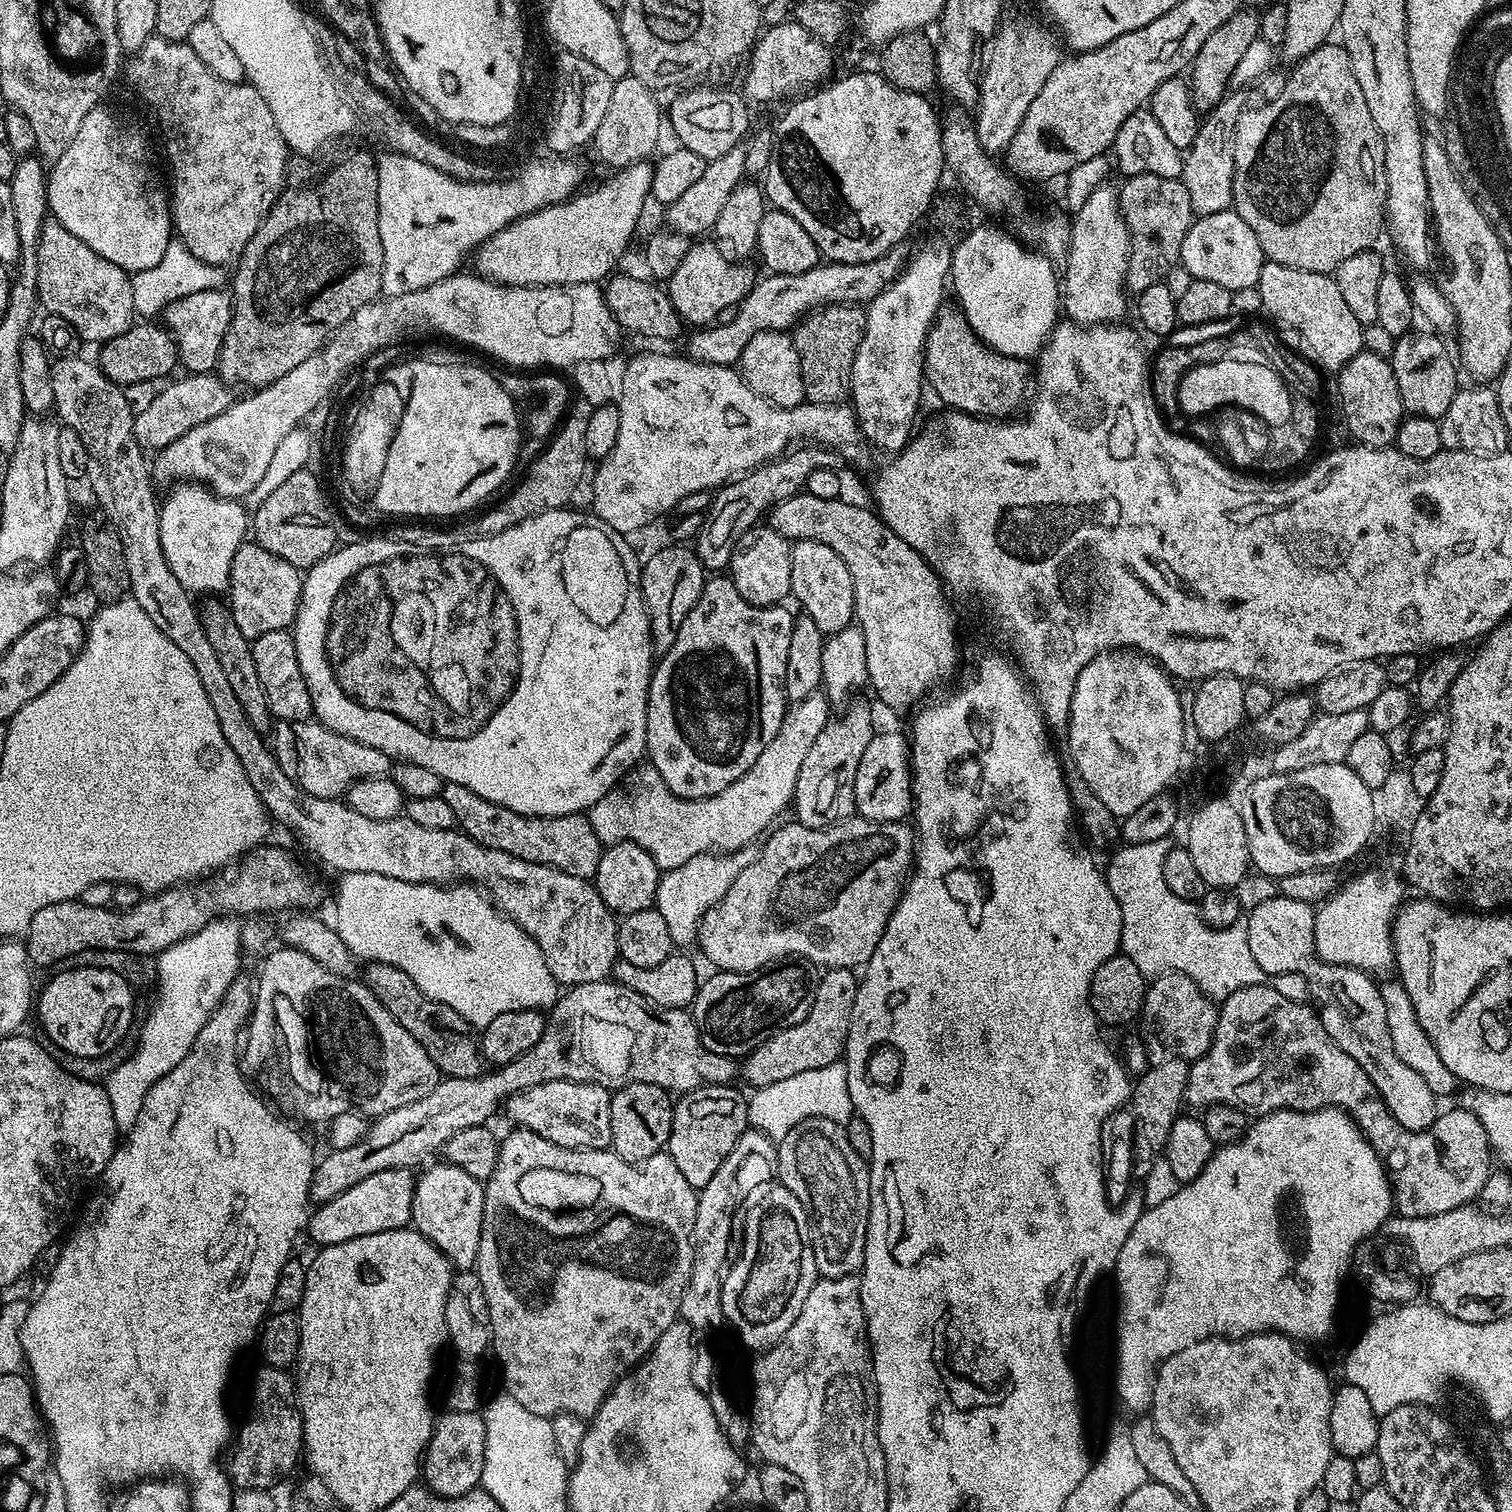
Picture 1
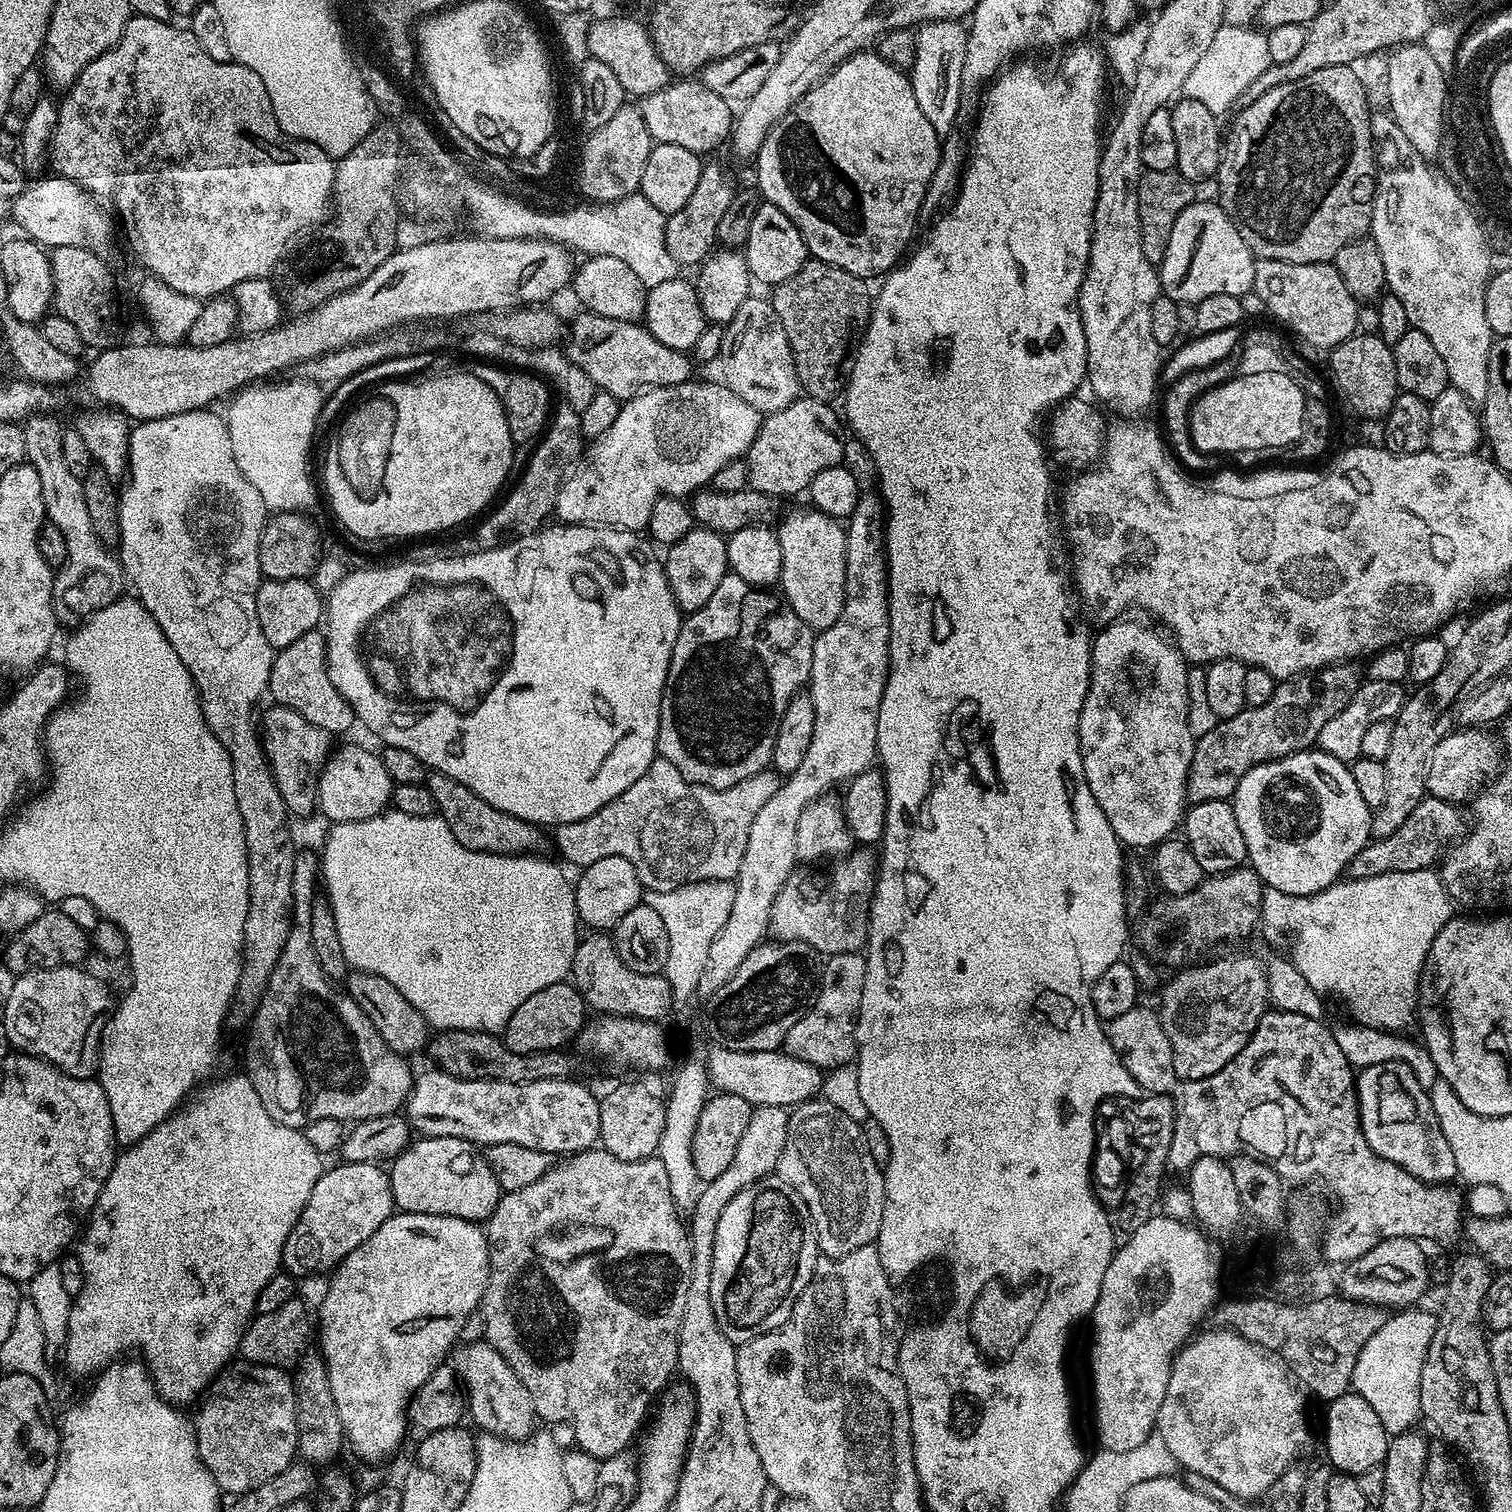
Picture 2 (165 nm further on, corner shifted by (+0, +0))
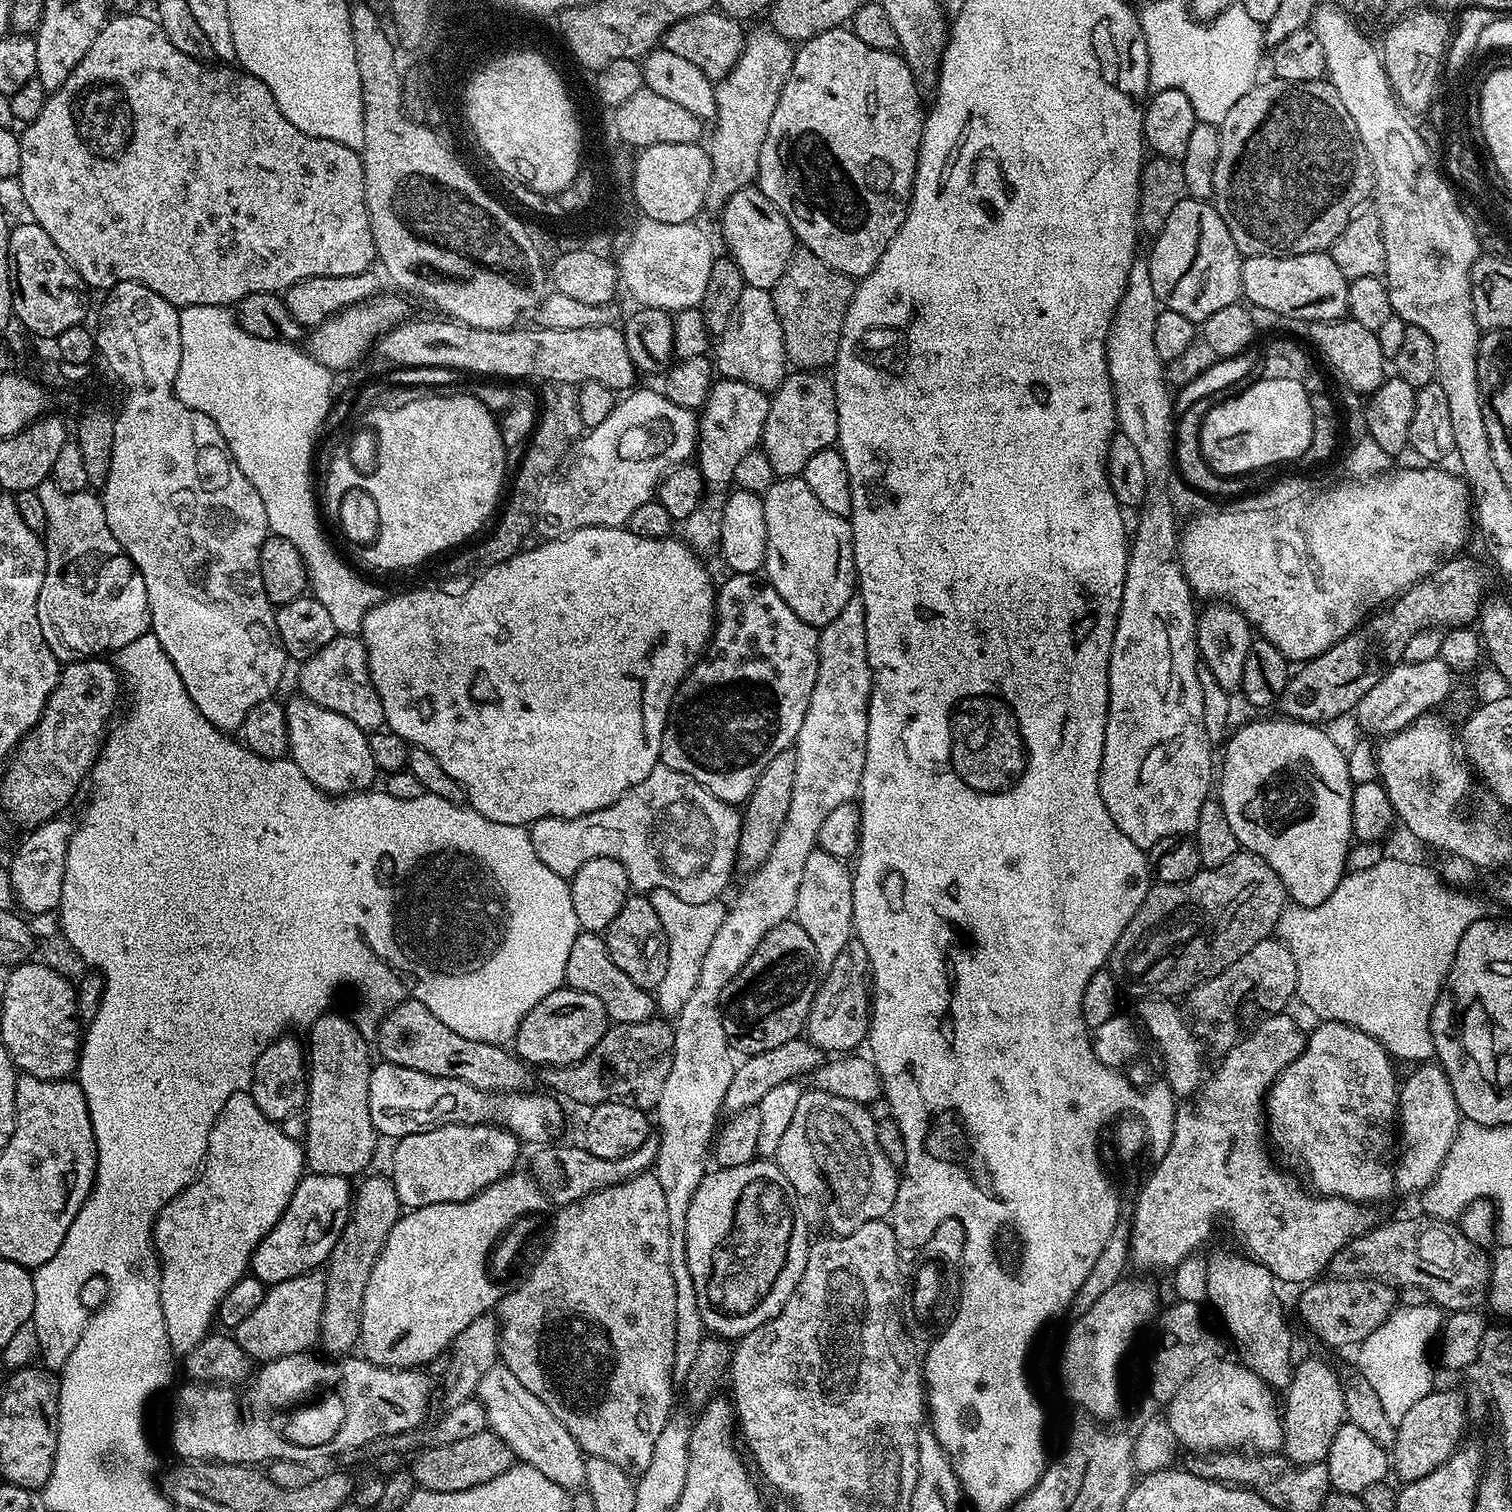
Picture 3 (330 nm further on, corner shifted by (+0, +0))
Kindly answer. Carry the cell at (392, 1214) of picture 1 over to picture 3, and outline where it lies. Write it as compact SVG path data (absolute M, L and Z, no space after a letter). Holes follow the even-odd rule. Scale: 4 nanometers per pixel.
M305 1174L301 1176L282 1218L262 1238L254 1250L250 1265L251 1275L258 1277L265 1286L286 1282L291 1276L303 1276L323 1265L334 1250L348 1216L352 1212L354 1184L347 1176L334 1174Z

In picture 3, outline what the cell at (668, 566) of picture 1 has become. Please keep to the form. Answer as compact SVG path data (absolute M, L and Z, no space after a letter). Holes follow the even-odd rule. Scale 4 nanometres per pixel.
M720 378L713 383L704 407L699 409L700 435L696 438L694 463L704 479L704 493L694 514L679 521L678 532L684 543L701 558L708 558L711 552L716 554L720 551L722 510L734 484L734 470L743 456L763 441L766 414L770 414L771 405L769 393L765 389L750 386L750 382Z

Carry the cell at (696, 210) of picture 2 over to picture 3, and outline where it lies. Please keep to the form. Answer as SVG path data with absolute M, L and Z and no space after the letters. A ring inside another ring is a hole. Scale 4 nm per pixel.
M760 28L757 32L749 31L744 41L744 49L736 65L716 85L716 119L712 132L712 141L706 144L708 156L712 160L710 186L706 190L705 205L709 209L719 210L724 203L738 190L749 187L760 175L760 155L762 142L766 142L766 130L770 130L770 118L774 118L774 106L778 106L778 98L792 73L792 57L794 48L789 41L775 30Z

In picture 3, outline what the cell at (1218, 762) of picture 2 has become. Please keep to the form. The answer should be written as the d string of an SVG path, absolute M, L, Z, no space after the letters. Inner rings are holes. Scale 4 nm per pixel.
M1460 559L1445 560L1429 576L1413 584L1399 598L1393 599L1387 605L1388 612L1377 611L1330 650L1305 661L1299 667L1301 669L1289 677L1287 689L1279 698L1278 706L1283 710L1281 713L1289 719L1314 725L1327 724L1342 714L1349 715L1362 697L1372 687L1378 686L1386 669L1403 661L1410 638L1419 631L1471 625L1479 617L1486 599L1484 572L1474 561Z

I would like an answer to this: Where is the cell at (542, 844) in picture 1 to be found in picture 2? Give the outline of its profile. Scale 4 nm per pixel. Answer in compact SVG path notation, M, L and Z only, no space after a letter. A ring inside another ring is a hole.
M429 771L426 783L430 794L434 794L437 813L446 822L446 826L450 826L450 834L454 834L456 842L464 847L465 852L498 852L503 856L523 856L545 851L543 827L522 818L514 818L514 814L506 814L490 806L490 802L482 802L474 790L441 772Z

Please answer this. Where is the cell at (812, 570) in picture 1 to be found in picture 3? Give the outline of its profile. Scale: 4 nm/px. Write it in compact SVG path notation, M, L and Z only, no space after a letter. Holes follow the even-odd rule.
M786 476L776 479L763 494L764 513L766 514L766 558L763 575L768 583L782 594L782 602L802 618L802 622L812 624L816 629L825 628L838 614L842 614L842 606L857 595L858 581L856 563L854 562L854 546L852 545L852 525L845 517L830 514L822 502L818 502L810 486L800 476Z

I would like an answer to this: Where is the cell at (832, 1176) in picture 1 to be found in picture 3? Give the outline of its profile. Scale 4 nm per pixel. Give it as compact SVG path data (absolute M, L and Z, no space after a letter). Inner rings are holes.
M805 1091L798 1098L798 1106L795 1107L790 1126L778 1145L775 1164L782 1170L782 1174L786 1174L801 1201L808 1203L809 1200L820 1211L829 1233L853 1232L858 1230L858 1226L866 1226L866 1222L891 1217L900 1181L897 1165L892 1164L890 1158L882 1154L882 1146L878 1146L877 1120L863 1104L838 1098L829 1092L811 1091Z

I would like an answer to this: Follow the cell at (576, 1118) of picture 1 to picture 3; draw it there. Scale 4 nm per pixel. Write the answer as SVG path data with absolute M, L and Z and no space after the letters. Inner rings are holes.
M380 1062L370 1074L370 1122L374 1122L381 1137L392 1136L391 1138L434 1130L447 1124L495 1124L513 1132L521 1142L529 1140L535 1146L544 1146L555 1141L552 1139L563 1130L564 1112L560 1109L561 1101L555 1095L532 1091L483 1092L470 1086L470 1082L458 1082L458 1078L438 1078L422 1074L422 1070L410 1070L406 1066Z

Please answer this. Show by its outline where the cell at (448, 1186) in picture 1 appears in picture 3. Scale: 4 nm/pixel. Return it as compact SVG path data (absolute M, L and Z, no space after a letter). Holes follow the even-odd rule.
M447 1124L434 1130L401 1136L395 1144L390 1179L401 1205L408 1210L431 1204L466 1202L474 1198L517 1167L516 1159L519 1158L520 1148L522 1148L521 1141L516 1139L513 1132L495 1124Z

